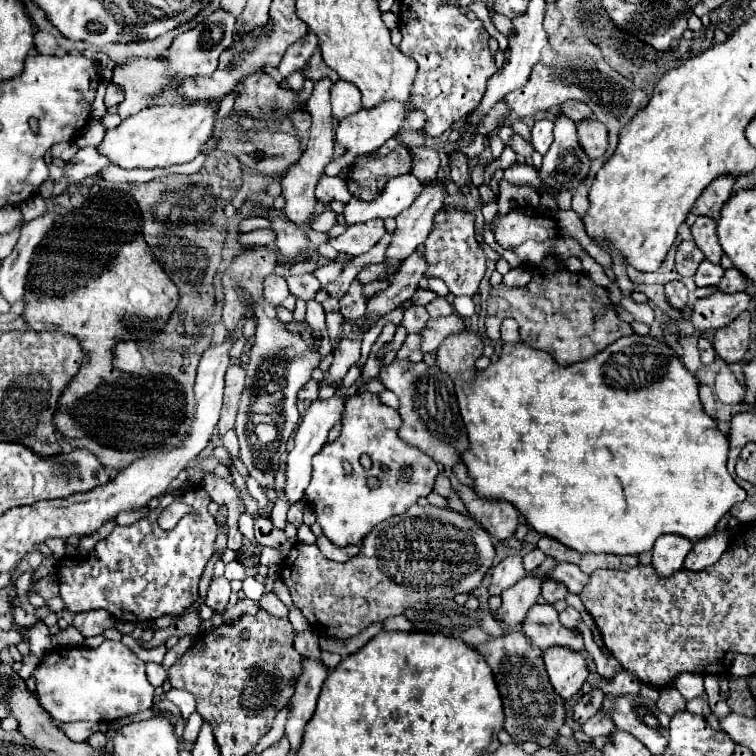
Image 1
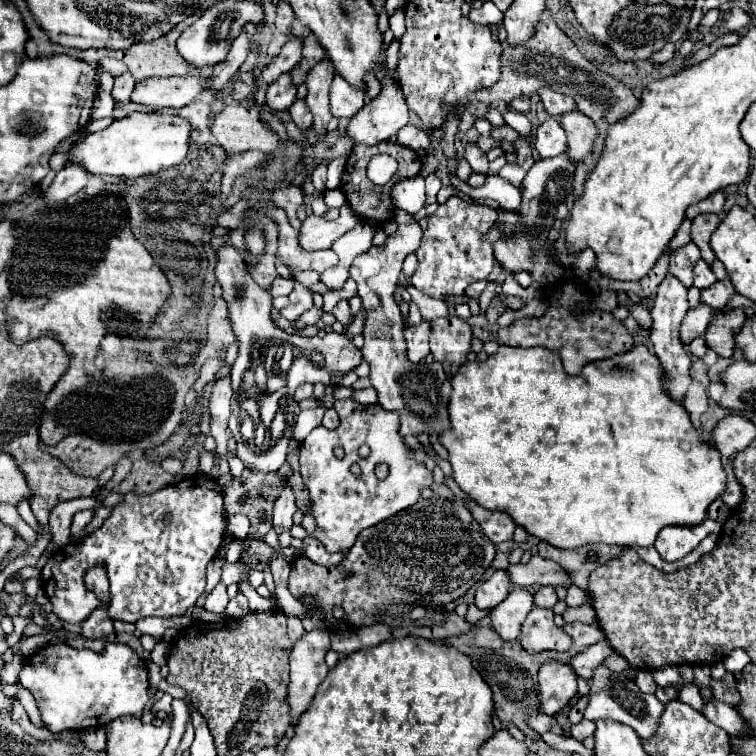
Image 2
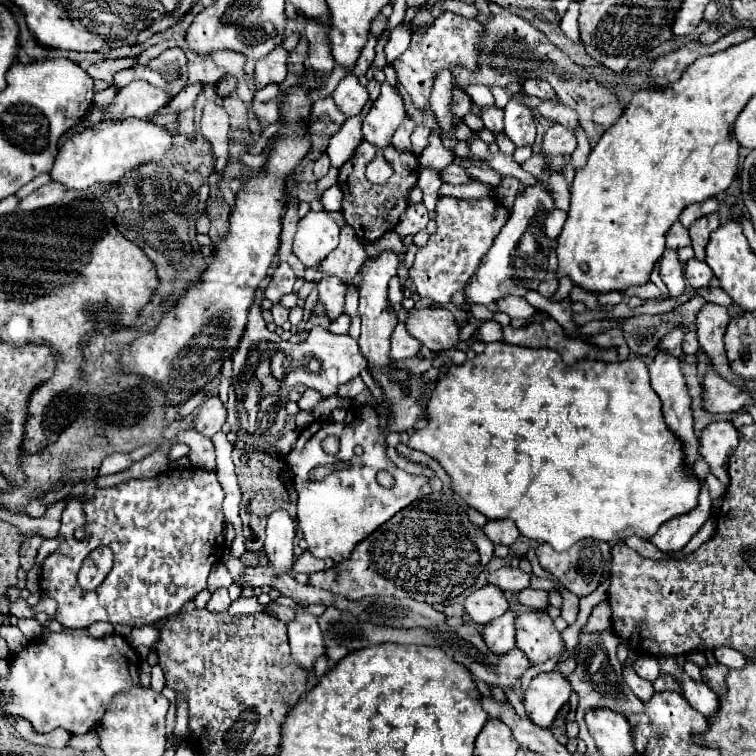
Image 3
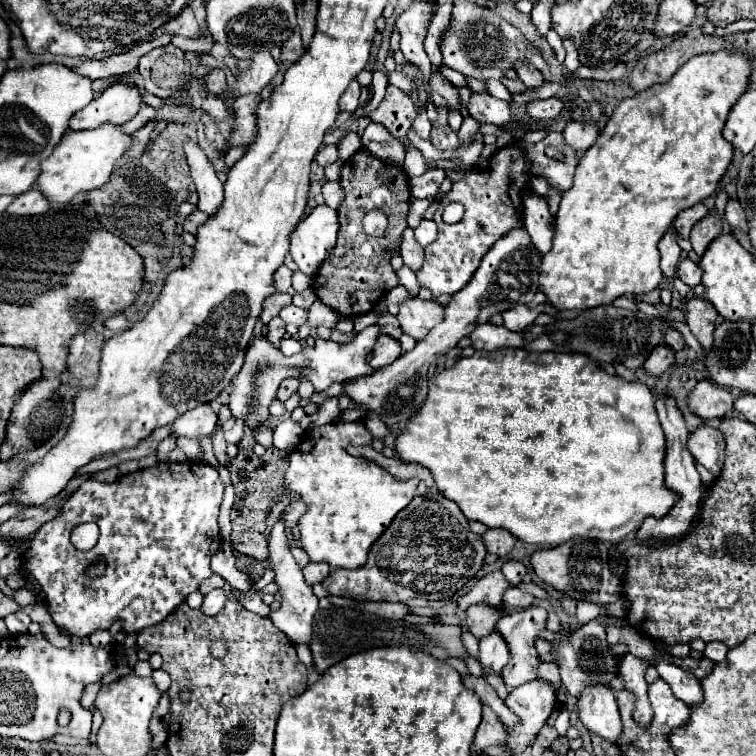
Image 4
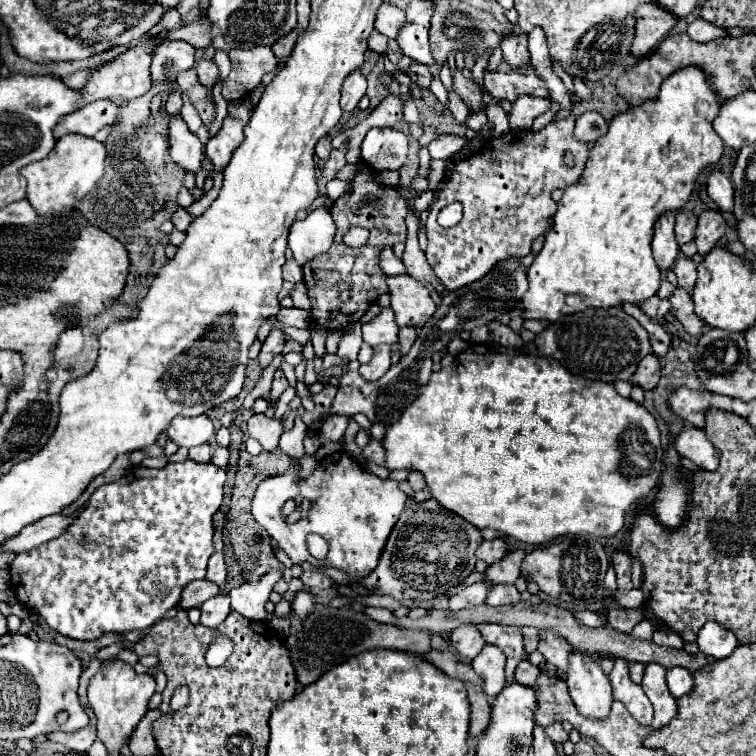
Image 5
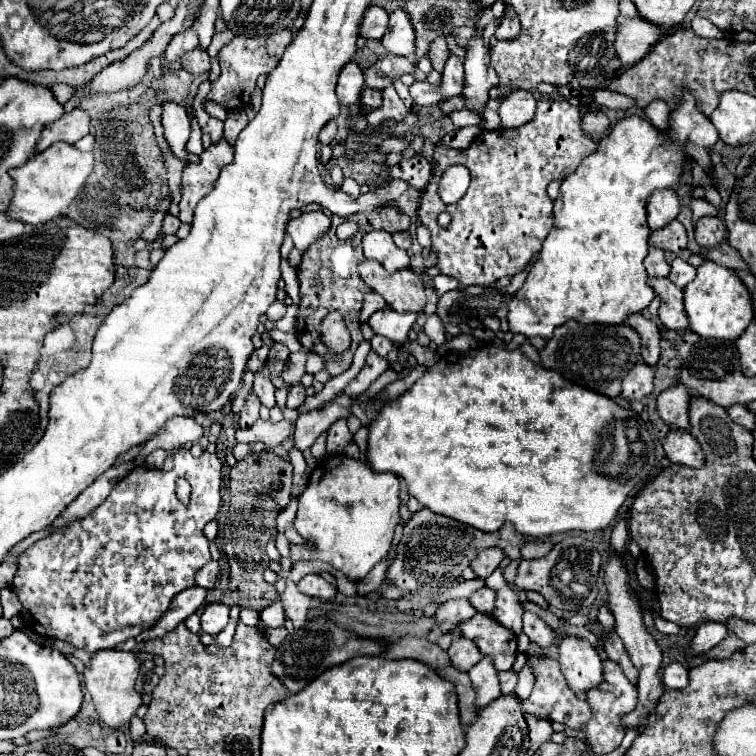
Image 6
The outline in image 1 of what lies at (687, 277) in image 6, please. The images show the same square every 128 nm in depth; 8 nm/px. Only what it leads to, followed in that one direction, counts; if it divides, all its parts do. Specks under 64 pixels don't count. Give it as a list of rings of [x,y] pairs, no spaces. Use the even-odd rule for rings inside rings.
[[[704,260],[694,274],[694,282],[696,286],[716,286],[722,276],[724,276],[724,270],[720,266]]]

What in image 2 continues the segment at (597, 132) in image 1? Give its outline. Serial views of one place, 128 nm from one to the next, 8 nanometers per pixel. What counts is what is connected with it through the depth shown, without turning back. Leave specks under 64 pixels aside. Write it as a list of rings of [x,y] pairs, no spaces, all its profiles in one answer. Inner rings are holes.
[[[572,110],[560,118],[560,126],[568,136],[566,154],[570,156],[570,160],[580,162],[588,158],[592,154],[592,144],[596,138],[596,126],[592,124],[592,120],[588,120],[588,116],[584,116],[582,112]]]

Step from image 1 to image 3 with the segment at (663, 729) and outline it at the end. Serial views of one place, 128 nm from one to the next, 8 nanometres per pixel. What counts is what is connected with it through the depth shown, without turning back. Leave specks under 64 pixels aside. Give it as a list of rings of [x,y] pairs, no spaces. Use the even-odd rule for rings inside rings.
[[[612,628],[598,632],[598,634],[582,634],[578,640],[576,670],[568,676],[568,682],[572,684],[572,690],[578,694],[576,722],[580,726],[584,726],[584,712],[588,708],[606,706],[606,708],[612,708],[624,716],[630,716],[634,712],[644,710],[644,702],[628,686],[616,684],[616,670],[622,670],[622,664],[616,658],[618,644],[620,644],[620,638],[612,632]]]

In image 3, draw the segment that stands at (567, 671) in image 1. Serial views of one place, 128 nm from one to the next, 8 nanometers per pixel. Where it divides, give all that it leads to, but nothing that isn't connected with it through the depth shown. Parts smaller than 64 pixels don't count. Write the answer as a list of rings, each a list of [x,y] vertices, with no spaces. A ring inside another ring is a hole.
[[[546,672],[536,676],[528,684],[522,704],[526,708],[526,714],[536,726],[548,728],[556,718],[558,710],[568,702],[570,694],[572,694],[570,682],[562,674]]]

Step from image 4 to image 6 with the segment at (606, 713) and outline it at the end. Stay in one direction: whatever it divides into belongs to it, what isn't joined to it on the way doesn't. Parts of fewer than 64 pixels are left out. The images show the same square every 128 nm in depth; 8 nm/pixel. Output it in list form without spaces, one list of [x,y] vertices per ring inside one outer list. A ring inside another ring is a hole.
[[[558,636],[558,662],[560,670],[580,698],[602,682],[602,660],[592,644],[576,636]]]

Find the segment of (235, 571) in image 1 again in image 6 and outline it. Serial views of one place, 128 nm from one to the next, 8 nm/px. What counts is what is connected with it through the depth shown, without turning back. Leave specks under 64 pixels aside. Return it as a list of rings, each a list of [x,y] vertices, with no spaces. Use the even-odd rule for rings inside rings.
[[[198,586],[186,588],[184,592],[180,592],[180,596],[176,596],[176,600],[172,600],[172,608],[168,608],[168,612],[164,612],[164,616],[152,628],[148,628],[136,636],[136,642],[144,644],[152,638],[164,636],[166,632],[176,628],[180,622],[184,622],[190,614],[194,614],[198,608],[202,608],[204,600],[206,600],[204,588],[198,588]]]

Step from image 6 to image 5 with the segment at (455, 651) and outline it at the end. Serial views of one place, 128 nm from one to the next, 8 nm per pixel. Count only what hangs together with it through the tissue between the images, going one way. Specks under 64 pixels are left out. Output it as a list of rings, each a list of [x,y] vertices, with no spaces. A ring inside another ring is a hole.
[[[464,624],[456,630],[450,632],[450,642],[456,648],[456,652],[464,658],[476,658],[484,646],[484,638],[478,632],[478,628],[474,624]]]

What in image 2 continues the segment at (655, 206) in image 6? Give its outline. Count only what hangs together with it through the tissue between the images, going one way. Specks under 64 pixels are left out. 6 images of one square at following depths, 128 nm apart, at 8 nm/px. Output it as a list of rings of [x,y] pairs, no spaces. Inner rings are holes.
[[[668,272],[666,278],[662,280],[662,284],[658,286],[658,294],[654,298],[654,308],[652,308],[652,320],[654,320],[654,328],[650,332],[650,340],[652,340],[652,352],[658,356],[660,360],[660,370],[664,374],[664,390],[668,392],[668,396],[672,396],[674,400],[678,400],[682,404],[684,394],[692,382],[688,368],[690,368],[690,354],[686,352],[686,346],[680,344],[678,340],[678,328],[682,318],[688,312],[688,300],[686,300],[686,292],[688,288],[672,274]]]

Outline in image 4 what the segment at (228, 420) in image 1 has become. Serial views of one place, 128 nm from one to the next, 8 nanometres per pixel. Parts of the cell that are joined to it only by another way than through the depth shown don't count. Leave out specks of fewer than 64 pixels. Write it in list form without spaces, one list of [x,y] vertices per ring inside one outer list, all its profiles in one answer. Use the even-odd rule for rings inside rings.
[[[200,404],[182,416],[178,416],[172,424],[172,436],[176,438],[202,438],[214,434],[216,428],[216,414],[210,404]]]

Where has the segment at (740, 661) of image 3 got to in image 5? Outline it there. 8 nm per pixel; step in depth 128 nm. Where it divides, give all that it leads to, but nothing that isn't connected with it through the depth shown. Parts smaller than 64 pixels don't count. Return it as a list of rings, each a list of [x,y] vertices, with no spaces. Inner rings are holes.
[[[706,622],[696,636],[698,636],[696,638],[698,648],[704,654],[712,656],[712,658],[726,658],[740,644],[736,640],[736,636],[728,628],[724,628],[722,624],[718,624],[718,622]]]

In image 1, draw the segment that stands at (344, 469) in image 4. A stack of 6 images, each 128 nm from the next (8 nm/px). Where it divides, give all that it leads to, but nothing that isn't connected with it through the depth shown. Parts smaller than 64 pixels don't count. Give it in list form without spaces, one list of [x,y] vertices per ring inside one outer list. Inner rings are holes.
[[[366,392],[348,396],[338,440],[324,444],[324,448],[312,458],[314,470],[306,496],[310,500],[310,508],[316,512],[316,522],[322,526],[324,536],[332,544],[340,548],[360,544],[366,532],[370,532],[376,524],[406,512],[418,498],[432,492],[438,466],[430,460],[430,456],[424,456],[424,452],[402,441],[398,435],[400,422],[398,412],[384,406],[376,394]],[[360,454],[368,454],[372,458],[372,468],[368,472],[360,464]],[[344,462],[352,466],[350,474],[346,474]],[[380,464],[388,464],[390,472],[382,474]],[[402,472],[406,472],[406,476]],[[366,476],[376,476],[378,486],[368,488]]]

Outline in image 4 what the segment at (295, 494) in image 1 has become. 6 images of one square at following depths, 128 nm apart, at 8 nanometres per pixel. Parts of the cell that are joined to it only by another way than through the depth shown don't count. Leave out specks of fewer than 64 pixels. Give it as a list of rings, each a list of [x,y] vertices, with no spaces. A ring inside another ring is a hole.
[[[276,522],[270,534],[270,542],[268,542],[268,550],[270,550],[270,558],[268,564],[274,568],[276,572],[276,584],[280,586],[280,594],[282,594],[282,606],[270,614],[270,620],[276,624],[276,628],[280,628],[294,644],[310,642],[310,634],[312,634],[312,618],[314,612],[318,610],[318,598],[312,592],[312,586],[306,584],[300,566],[296,564],[288,544],[286,544],[286,534],[284,534],[284,524]]]

